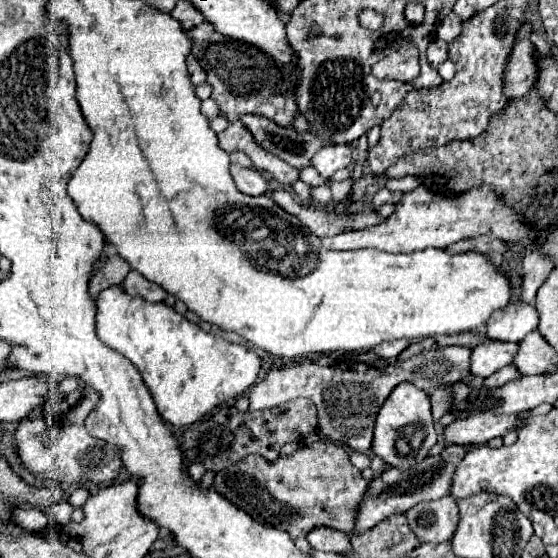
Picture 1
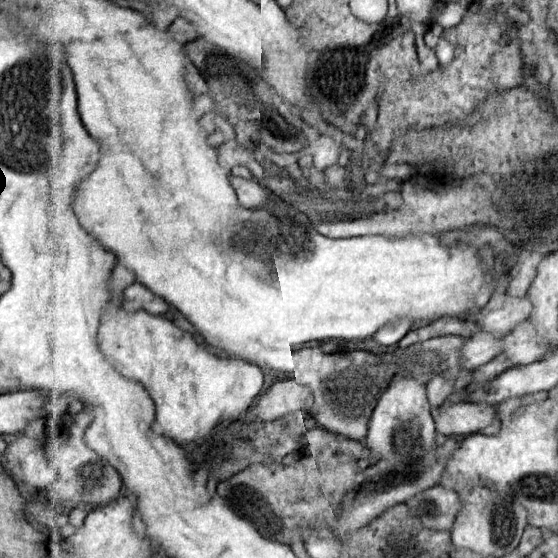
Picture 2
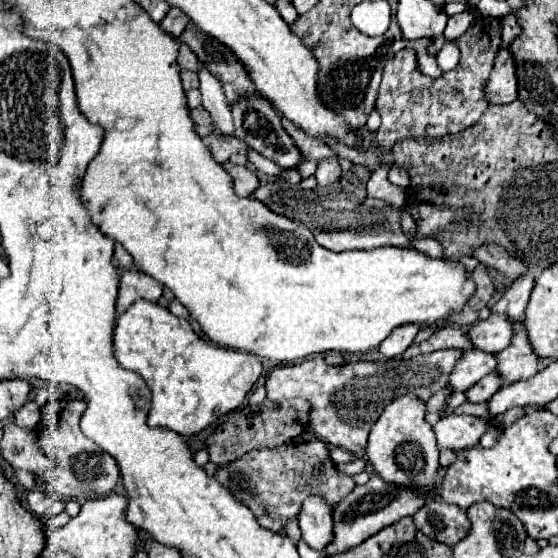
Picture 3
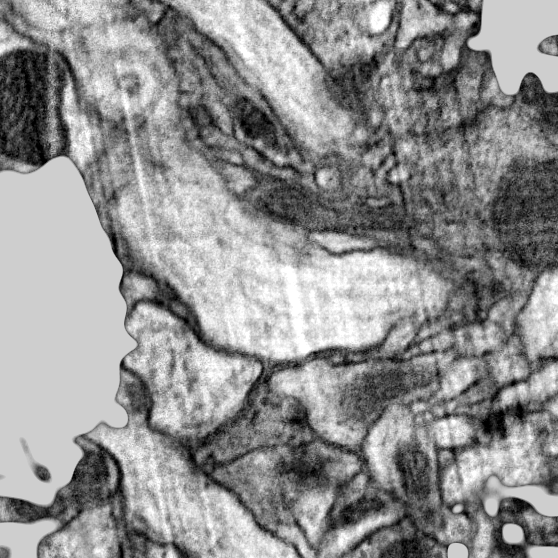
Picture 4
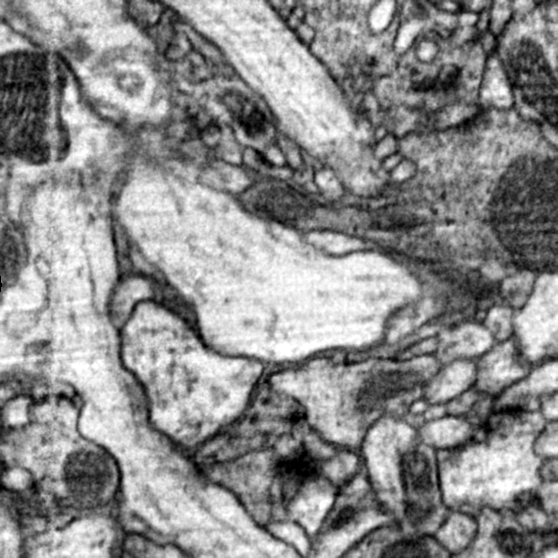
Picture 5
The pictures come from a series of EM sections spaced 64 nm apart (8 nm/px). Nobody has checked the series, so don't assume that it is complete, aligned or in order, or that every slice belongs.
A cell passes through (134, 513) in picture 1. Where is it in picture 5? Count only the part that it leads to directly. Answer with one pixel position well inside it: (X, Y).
(81, 557)

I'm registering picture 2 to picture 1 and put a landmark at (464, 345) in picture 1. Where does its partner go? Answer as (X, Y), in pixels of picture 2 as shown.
(462, 333)

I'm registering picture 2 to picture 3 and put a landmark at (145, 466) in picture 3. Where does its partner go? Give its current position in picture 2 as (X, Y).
(147, 478)

